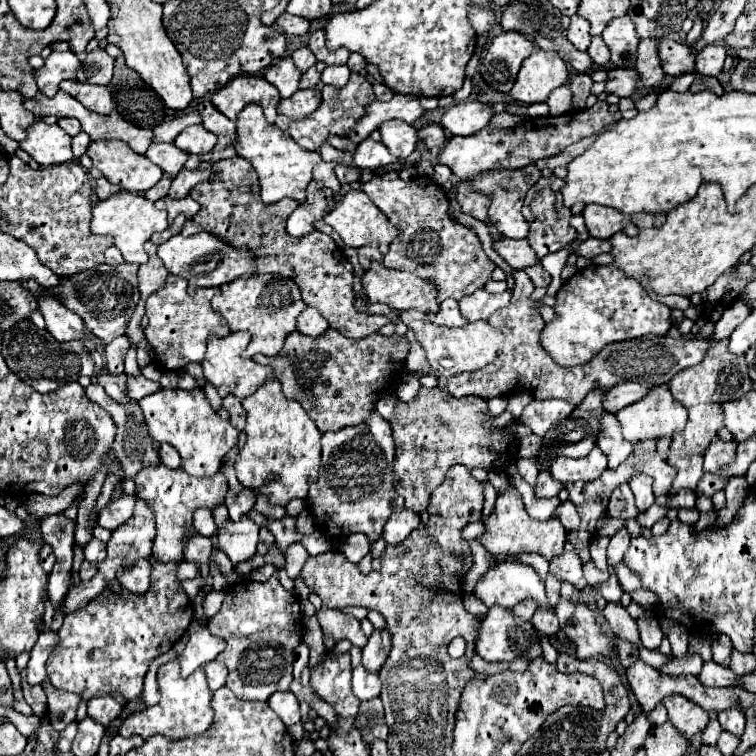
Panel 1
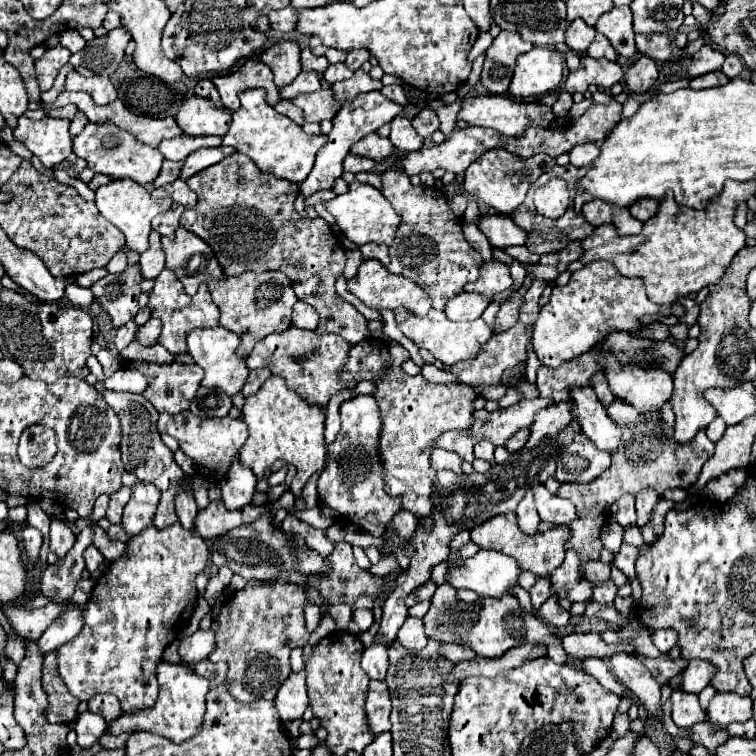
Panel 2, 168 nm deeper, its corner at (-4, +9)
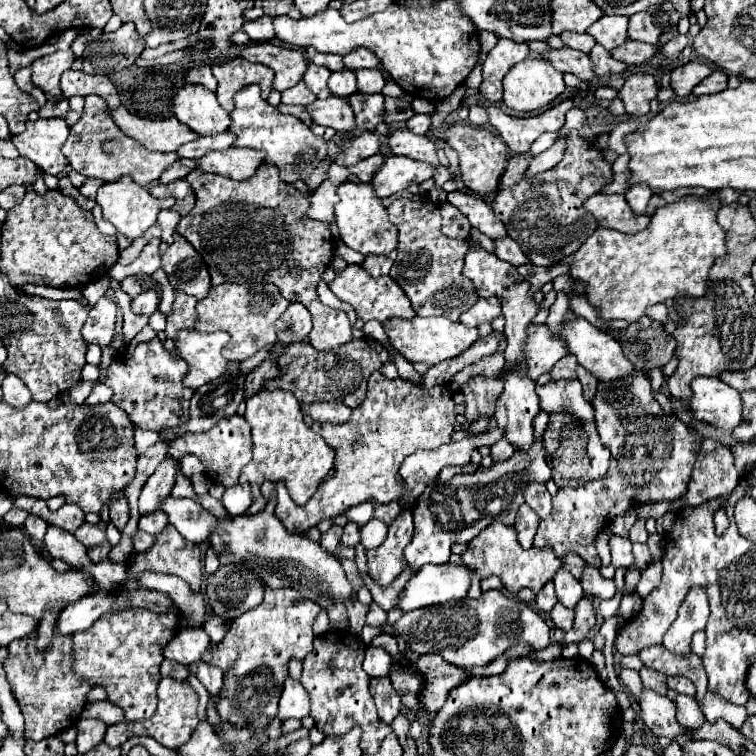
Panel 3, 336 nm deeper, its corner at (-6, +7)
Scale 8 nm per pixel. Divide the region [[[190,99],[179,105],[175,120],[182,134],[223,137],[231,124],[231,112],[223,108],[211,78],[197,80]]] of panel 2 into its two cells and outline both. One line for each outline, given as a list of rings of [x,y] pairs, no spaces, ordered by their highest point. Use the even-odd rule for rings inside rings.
[[[211,78],[197,80],[197,84],[191,91],[192,93],[196,94],[196,96],[205,97],[206,100],[214,102],[214,105],[217,107],[223,108],[220,94],[218,94],[218,90],[216,89],[215,85],[213,85]]]
[[[190,93],[190,99],[179,105],[175,120],[182,134],[223,137],[231,124],[231,112],[219,108],[205,97]]]

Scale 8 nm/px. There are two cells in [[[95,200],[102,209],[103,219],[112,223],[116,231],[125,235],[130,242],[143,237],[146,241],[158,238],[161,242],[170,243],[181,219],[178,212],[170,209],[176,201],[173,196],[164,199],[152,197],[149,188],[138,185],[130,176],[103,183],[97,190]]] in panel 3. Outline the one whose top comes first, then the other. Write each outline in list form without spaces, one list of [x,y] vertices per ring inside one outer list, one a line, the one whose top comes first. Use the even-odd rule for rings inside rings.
[[[130,176],[103,183],[97,190],[95,200],[102,209],[103,219],[109,224],[112,223],[116,231],[125,235],[130,242],[142,237],[156,223],[158,213],[172,208],[176,201],[173,196],[164,199],[152,197],[149,188],[138,185]]]
[[[172,209],[160,211],[158,218],[156,218],[156,223],[150,229],[147,229],[147,232],[142,237],[146,241],[158,238],[161,242],[170,243],[173,240],[173,235],[180,219],[181,215]]]

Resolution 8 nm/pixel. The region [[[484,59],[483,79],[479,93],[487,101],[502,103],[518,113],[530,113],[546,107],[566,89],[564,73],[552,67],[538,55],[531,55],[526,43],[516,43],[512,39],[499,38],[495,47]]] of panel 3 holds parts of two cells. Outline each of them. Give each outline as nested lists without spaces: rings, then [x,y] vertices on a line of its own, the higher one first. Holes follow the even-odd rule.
[[[499,38],[495,47],[484,59],[483,79],[479,93],[487,101],[497,102],[503,97],[503,80],[508,71],[530,55],[526,43],[516,43],[512,39]]]
[[[530,54],[504,76],[502,103],[518,113],[530,113],[546,107],[566,89],[563,78],[564,73],[552,67],[548,61]]]

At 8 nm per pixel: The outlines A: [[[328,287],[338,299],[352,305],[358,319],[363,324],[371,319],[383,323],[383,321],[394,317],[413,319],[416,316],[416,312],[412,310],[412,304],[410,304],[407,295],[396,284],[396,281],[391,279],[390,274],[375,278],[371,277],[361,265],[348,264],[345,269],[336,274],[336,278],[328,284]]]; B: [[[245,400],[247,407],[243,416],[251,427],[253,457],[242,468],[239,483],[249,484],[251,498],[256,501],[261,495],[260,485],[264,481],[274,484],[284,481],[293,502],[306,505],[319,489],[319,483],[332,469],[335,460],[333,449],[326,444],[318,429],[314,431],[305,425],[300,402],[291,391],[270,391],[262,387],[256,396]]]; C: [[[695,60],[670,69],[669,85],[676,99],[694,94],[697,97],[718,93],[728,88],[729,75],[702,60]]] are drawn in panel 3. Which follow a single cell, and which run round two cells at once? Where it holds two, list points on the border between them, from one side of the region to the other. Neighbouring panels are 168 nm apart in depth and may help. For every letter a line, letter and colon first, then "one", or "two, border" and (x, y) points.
A: one
B: one
C: two, border (713, 67), (691, 91), (692, 93)

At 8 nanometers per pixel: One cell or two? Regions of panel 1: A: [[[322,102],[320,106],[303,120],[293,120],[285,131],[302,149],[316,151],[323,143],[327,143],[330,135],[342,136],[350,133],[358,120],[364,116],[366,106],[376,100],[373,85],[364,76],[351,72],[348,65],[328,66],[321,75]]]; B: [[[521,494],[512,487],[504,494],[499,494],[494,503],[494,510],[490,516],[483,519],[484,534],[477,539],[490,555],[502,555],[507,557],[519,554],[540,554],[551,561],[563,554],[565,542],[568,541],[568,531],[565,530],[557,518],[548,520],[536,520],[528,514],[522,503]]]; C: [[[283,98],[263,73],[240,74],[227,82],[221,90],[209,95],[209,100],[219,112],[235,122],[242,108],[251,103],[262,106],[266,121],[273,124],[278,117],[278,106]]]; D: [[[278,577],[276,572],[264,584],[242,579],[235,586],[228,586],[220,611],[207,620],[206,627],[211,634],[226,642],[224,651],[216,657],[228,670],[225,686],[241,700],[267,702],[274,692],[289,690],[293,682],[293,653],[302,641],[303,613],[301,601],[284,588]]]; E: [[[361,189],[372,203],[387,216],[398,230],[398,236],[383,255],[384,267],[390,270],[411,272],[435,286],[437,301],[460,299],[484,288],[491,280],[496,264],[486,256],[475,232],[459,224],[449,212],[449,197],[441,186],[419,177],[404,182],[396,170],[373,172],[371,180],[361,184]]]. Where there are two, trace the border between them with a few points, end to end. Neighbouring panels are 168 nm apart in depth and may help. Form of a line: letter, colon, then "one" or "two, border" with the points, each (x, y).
A: two, border (351, 72), (344, 85), (321, 85)
B: one
C: one
D: one
E: one

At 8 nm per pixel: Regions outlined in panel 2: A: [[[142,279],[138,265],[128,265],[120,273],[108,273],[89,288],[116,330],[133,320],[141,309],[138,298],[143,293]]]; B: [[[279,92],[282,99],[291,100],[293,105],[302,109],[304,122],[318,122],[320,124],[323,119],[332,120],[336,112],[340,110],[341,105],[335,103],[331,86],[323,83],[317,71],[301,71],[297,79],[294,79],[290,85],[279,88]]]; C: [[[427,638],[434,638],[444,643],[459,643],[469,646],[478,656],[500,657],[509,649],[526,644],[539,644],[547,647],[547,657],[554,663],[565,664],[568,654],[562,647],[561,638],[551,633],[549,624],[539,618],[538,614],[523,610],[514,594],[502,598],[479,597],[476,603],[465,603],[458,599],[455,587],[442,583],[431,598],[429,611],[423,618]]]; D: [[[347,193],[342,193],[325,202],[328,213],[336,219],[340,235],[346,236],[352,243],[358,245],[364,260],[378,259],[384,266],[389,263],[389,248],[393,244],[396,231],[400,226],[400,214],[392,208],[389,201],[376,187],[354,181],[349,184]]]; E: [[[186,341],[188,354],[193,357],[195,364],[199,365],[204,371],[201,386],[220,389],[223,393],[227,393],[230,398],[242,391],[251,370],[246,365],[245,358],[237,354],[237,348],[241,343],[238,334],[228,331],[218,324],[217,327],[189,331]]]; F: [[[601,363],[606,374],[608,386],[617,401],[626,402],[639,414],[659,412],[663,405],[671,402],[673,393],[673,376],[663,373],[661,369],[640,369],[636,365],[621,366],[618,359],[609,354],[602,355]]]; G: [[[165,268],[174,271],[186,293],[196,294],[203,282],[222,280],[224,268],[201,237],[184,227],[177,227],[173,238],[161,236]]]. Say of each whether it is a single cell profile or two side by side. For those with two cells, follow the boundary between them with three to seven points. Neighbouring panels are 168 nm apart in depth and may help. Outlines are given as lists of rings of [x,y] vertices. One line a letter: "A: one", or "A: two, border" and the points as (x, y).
A: one
B: two, border (323, 83), (317, 90), (298, 93), (290, 99)
C: one
D: two, border (359, 247), (365, 242), (371, 241), (386, 244), (389, 247)
E: one
F: one
G: one

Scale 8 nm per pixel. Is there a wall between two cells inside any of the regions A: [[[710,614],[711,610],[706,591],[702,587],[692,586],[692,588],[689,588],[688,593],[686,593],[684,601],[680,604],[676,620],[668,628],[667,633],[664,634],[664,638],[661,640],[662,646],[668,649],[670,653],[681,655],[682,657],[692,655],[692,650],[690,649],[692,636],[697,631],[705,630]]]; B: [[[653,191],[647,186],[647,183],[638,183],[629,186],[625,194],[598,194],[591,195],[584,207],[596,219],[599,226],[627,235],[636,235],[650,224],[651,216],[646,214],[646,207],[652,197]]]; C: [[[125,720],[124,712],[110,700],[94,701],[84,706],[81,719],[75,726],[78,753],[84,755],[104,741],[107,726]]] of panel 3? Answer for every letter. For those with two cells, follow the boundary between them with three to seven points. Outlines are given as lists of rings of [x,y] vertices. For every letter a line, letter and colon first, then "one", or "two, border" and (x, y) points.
A: one
B: two, border (624, 194), (625, 200), (635, 212), (645, 214)
C: two, border (81, 718), (96, 718), (106, 726)

